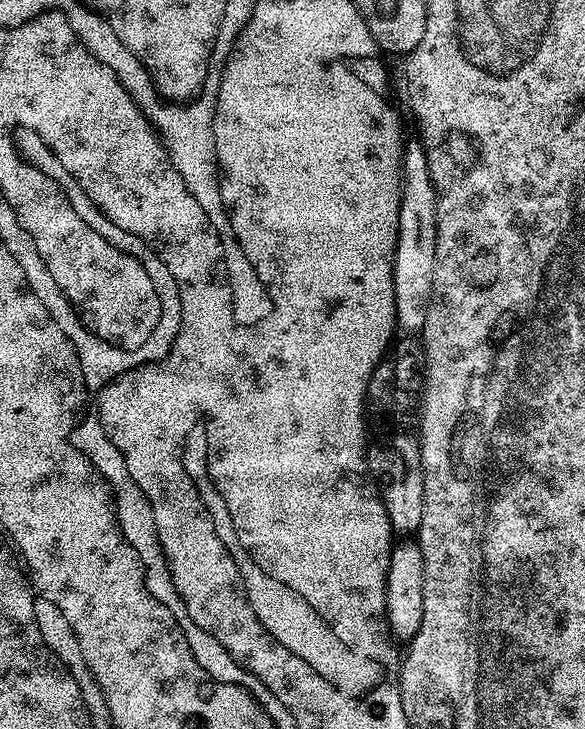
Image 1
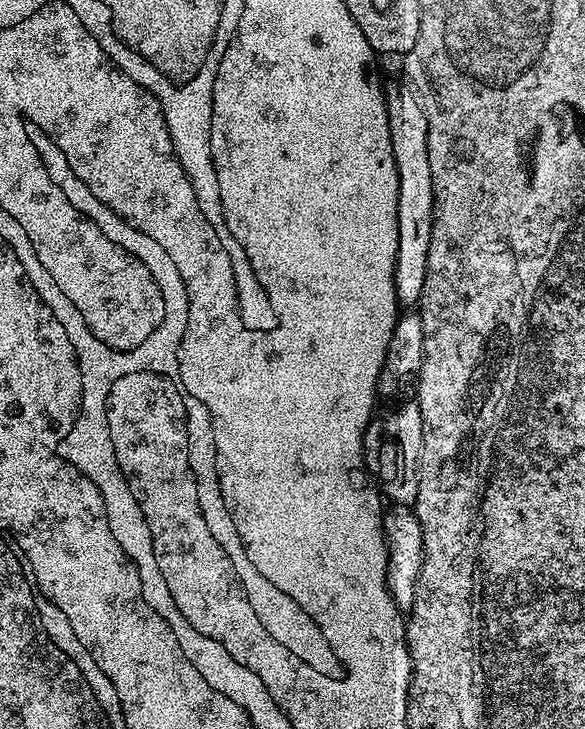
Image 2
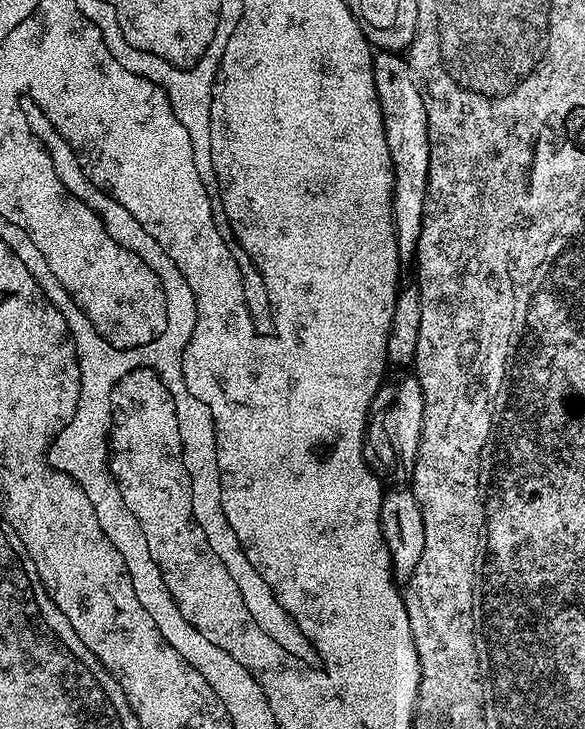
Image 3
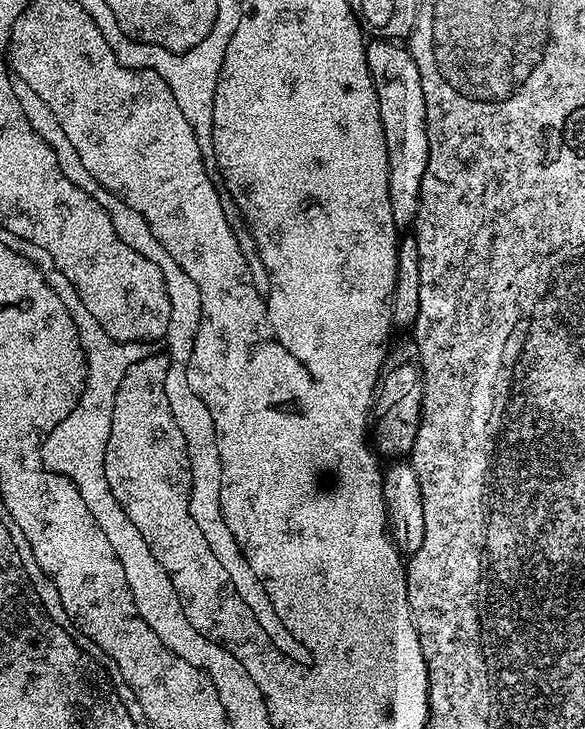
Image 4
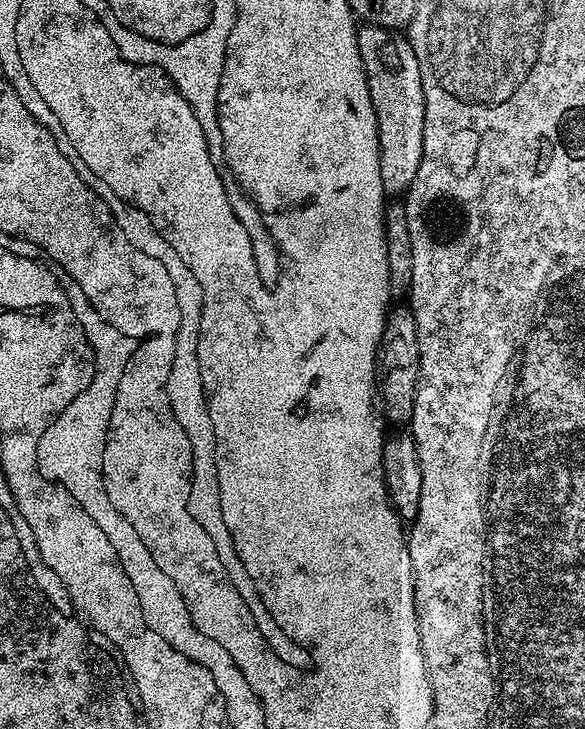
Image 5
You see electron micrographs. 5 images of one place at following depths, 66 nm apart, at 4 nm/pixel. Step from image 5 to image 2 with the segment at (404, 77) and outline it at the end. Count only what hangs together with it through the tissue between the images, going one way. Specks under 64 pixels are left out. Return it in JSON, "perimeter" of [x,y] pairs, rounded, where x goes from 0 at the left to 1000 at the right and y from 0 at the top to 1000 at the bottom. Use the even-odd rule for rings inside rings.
{"perimeter":[[[696,114],[663,115],[656,123],[660,156],[667,173],[667,195],[674,200],[674,222],[680,228],[680,348],[677,350],[677,410],[685,418],[716,418],[718,405],[728,387],[732,350],[735,348],[735,316],[738,314],[738,284],[742,261],[735,244],[735,211],[732,210],[732,174],[728,156],[718,136]]]}

